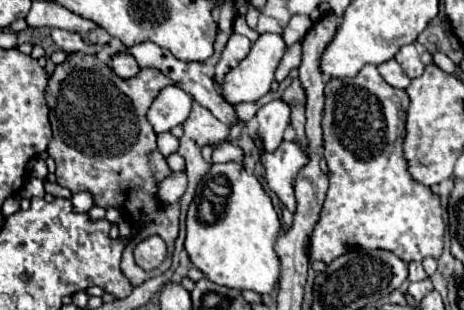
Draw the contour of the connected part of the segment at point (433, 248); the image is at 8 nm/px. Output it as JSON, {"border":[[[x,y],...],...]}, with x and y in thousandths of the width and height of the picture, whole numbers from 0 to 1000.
{"border":[[[787,210],[774,242],[765,248],[748,248],[748,255],[713,255],[705,261],[700,274],[700,352],[696,352],[696,390],[692,390],[692,410],[696,410],[696,468],[700,468],[700,519],[705,519],[705,539],[709,539],[709,616],[705,616],[705,635],[700,635],[700,655],[696,655],[696,674],[692,674],[692,694],[688,694],[688,713],[679,719],[679,739],[670,752],[670,771],[666,771],[666,835],[670,842],[696,842],[696,848],[713,848],[718,835],[726,835],[731,823],[748,816],[756,797],[774,797],[774,803],[834,803],[834,810],[847,810],[856,829],[864,829],[869,842],[912,842],[916,829],[938,829],[946,835],[950,829],[950,810],[955,810],[955,784],[959,784],[959,719],[955,719],[955,674],[950,674],[950,642],[942,623],[933,623],[920,597],[903,597],[886,565],[881,565],[881,545],[877,545],[877,519],[869,506],[869,442],[873,442],[873,377],[877,377],[877,300],[860,300],[860,287],[843,281],[838,268],[830,268],[830,255],[821,248],[821,235],[813,229],[808,210]]]}

